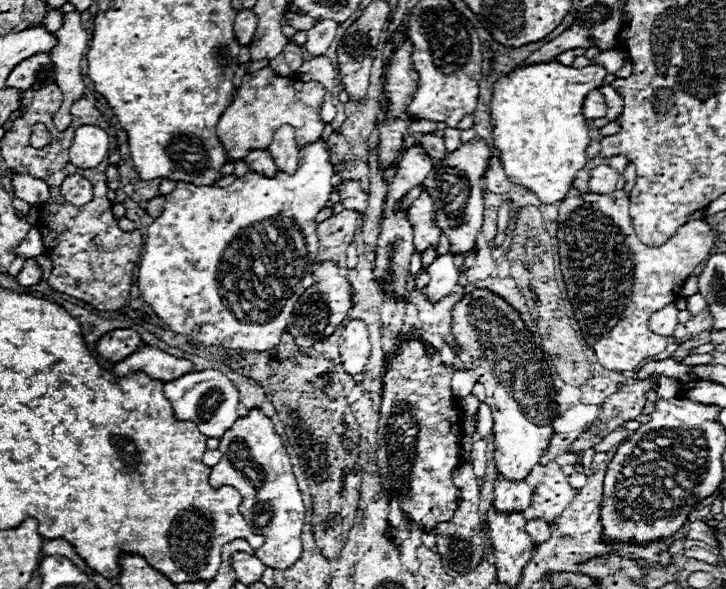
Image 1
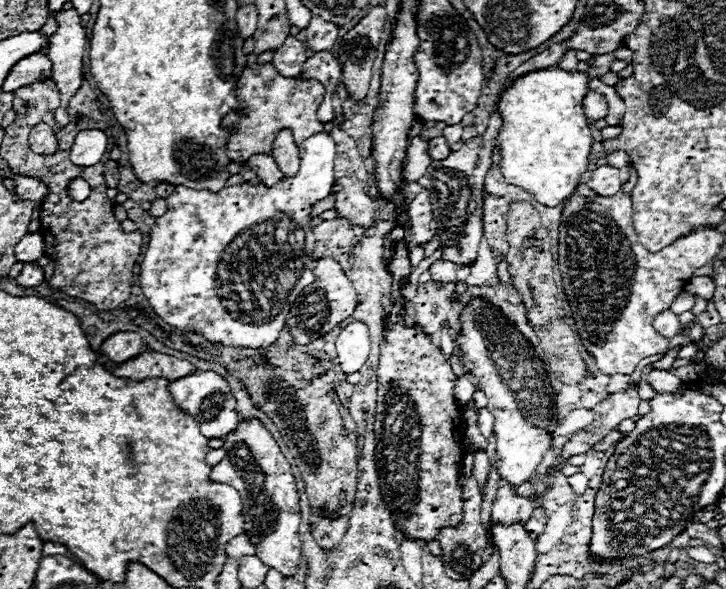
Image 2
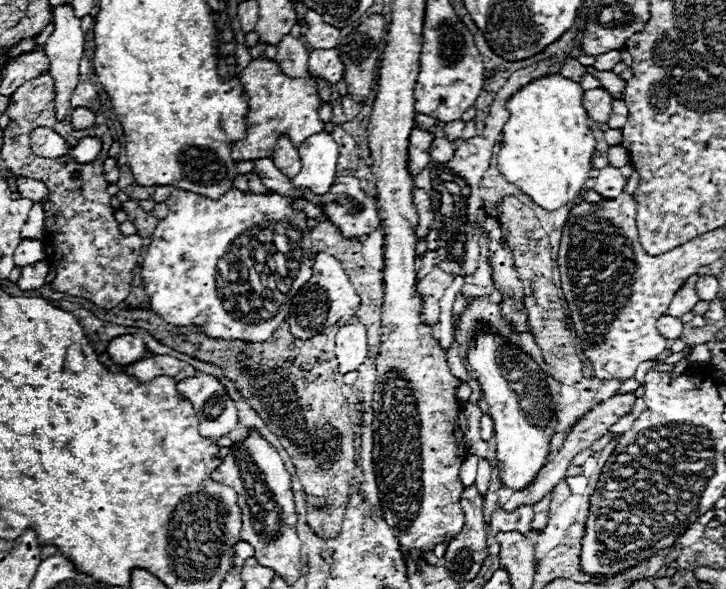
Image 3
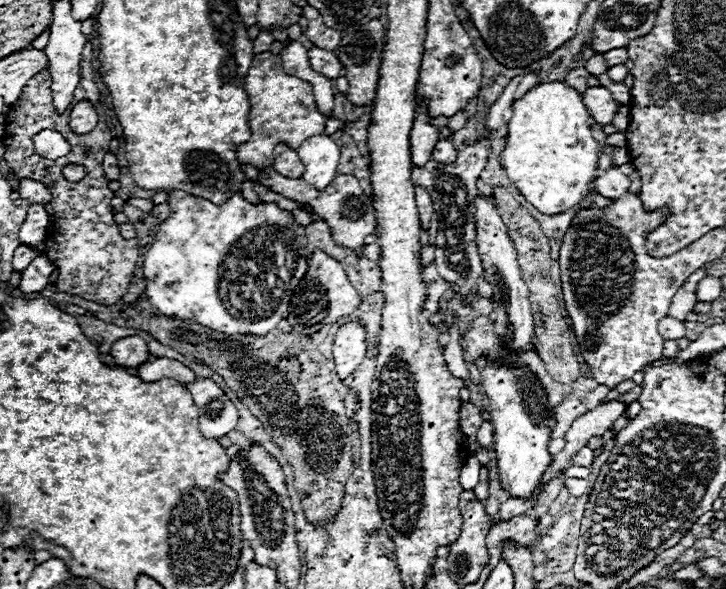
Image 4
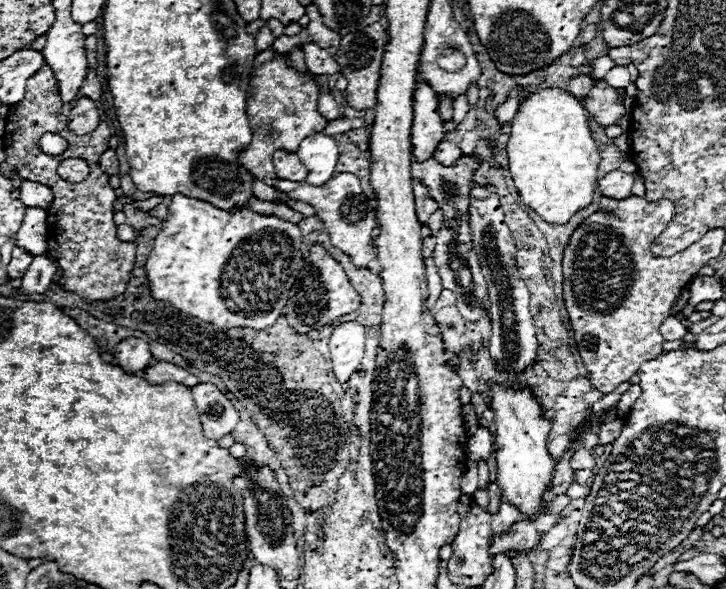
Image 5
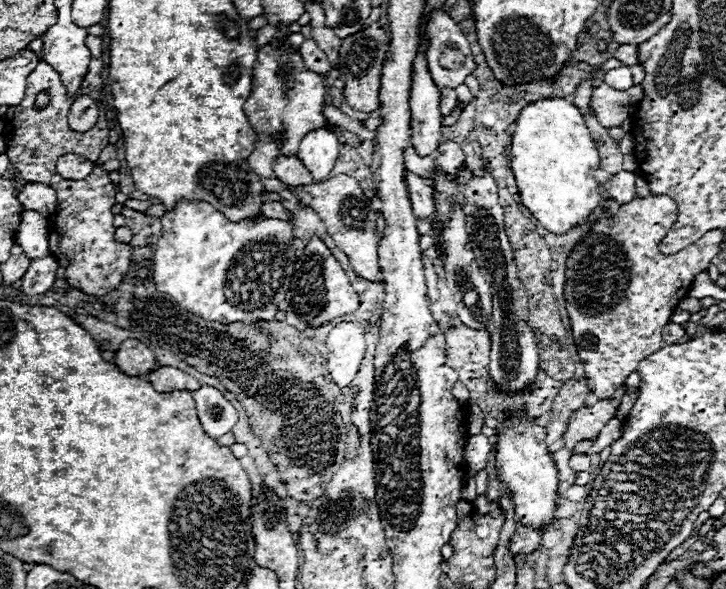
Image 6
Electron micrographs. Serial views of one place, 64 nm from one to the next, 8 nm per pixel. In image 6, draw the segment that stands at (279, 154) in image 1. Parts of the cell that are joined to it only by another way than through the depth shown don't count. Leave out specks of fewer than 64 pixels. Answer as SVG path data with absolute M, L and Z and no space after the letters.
M278 156L272 168L274 168L276 178L284 184L290 184L290 186L312 184L310 172L304 168L304 164L296 156Z

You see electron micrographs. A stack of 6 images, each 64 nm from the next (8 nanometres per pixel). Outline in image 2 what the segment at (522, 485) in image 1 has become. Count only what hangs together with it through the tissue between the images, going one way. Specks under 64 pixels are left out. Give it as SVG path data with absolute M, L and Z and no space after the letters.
M506 484L498 488L498 494L492 506L492 520L494 522L498 520L502 524L512 524L514 520L526 524L526 520L532 516L532 510L534 510L532 500L518 496L516 488Z

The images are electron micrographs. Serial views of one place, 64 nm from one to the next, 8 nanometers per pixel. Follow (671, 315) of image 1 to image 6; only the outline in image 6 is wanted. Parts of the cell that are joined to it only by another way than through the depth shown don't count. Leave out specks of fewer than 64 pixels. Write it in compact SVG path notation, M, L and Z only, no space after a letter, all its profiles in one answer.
M668 322L664 328L662 328L662 336L668 344L674 344L676 340L680 340L682 336L686 334L686 330L682 328L682 324L674 324L674 322Z

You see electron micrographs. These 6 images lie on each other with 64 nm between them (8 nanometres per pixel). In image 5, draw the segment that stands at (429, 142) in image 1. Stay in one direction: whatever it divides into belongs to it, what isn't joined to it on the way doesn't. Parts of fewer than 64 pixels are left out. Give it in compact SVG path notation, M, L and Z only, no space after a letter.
M442 140L442 142L436 146L436 152L432 154L432 158L438 160L440 164L444 164L444 166L452 166L452 164L460 158L460 154L462 154L462 150L460 150L454 142Z

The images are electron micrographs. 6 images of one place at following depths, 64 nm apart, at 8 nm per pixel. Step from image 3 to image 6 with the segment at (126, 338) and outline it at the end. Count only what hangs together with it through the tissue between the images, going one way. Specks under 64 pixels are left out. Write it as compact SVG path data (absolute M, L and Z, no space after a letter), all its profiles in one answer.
M134 338L124 340L120 344L114 356L114 364L128 376L144 376L146 372L152 372L154 368L158 368L158 362L152 350L144 342Z

